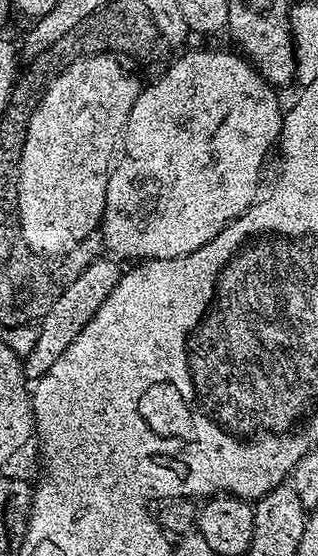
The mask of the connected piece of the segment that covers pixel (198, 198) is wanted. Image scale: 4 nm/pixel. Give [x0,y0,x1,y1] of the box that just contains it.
[104,51,284,261]

